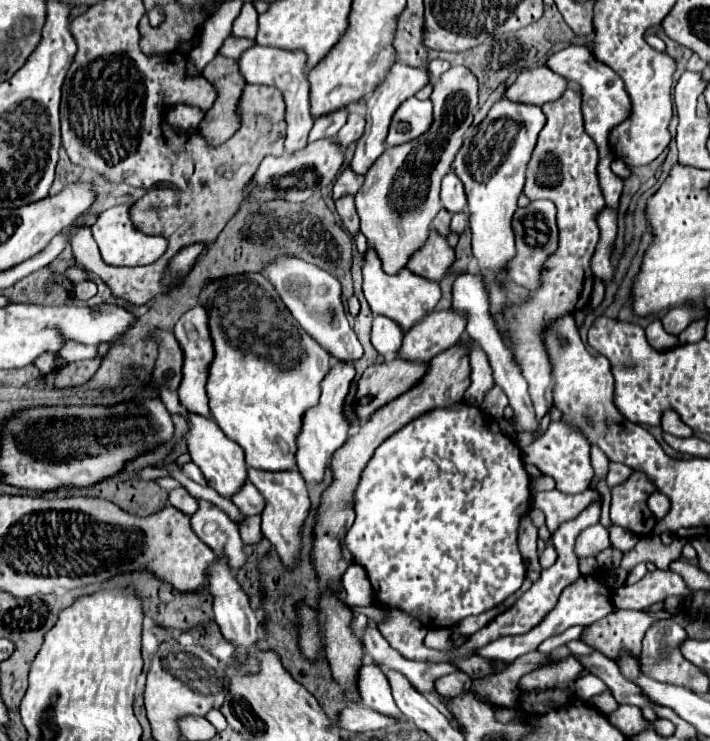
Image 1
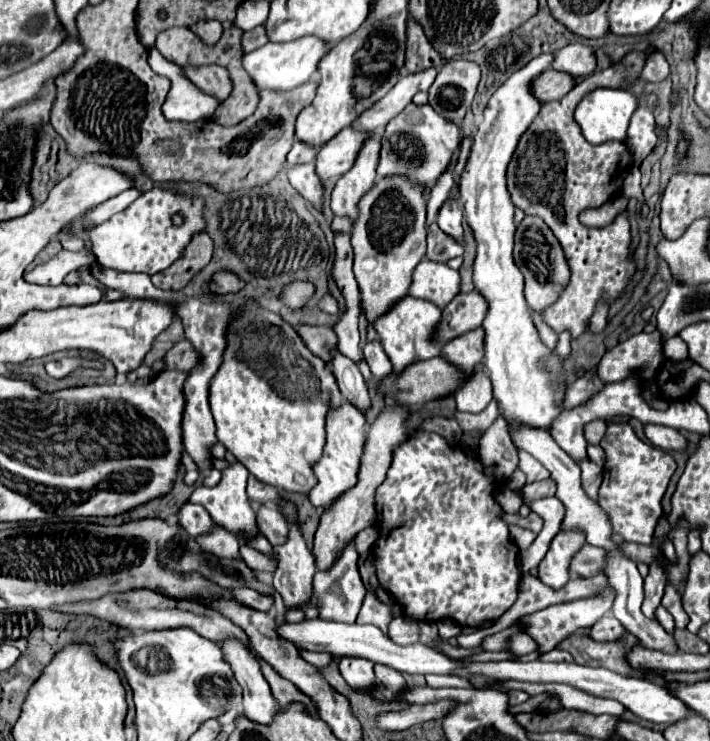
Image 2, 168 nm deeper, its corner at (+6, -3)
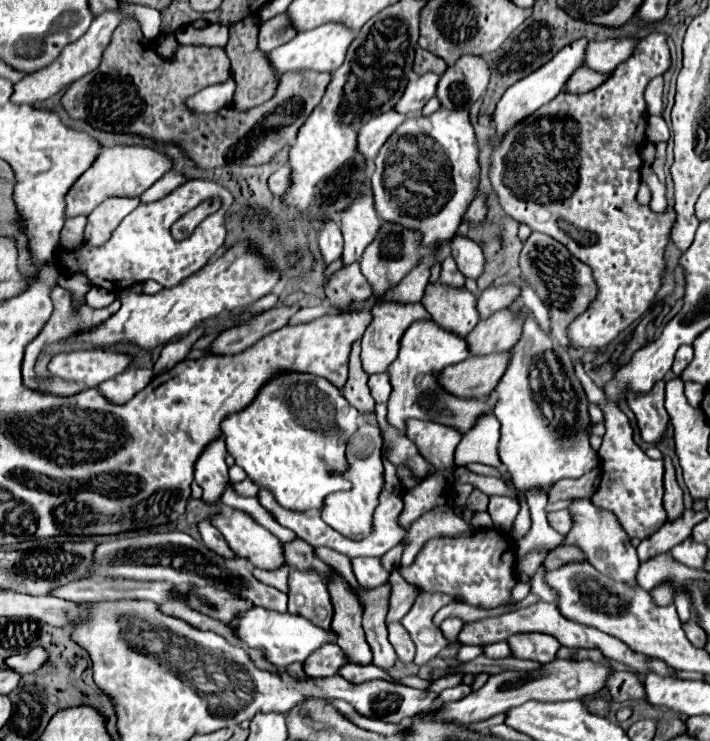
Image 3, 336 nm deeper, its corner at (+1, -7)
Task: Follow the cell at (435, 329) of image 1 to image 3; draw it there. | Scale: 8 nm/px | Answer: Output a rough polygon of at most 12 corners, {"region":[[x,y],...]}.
{"region":[[518,284],[490,286],[478,296],[480,318],[520,298]]}

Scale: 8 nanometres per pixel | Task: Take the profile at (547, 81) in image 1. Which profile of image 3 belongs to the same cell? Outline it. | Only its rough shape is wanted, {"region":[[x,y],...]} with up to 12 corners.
{"region":[[582,66],[570,76],[566,92],[590,92],[608,74]]}

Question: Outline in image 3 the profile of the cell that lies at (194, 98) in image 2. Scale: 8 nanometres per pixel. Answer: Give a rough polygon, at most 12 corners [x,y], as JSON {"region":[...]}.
{"region":[[232,78],[188,98],[194,112],[216,112],[232,104]]}

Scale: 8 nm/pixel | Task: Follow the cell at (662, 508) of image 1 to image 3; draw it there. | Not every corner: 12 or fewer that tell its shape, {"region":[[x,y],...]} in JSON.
{"region":[[686,591],[674,596],[682,623],[691,619],[692,598]]}

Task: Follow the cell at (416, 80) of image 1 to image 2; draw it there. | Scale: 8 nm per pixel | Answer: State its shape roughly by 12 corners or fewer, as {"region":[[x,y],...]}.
{"region":[[381,134],[361,146],[331,192],[335,214],[357,218],[357,202],[377,178]]}

